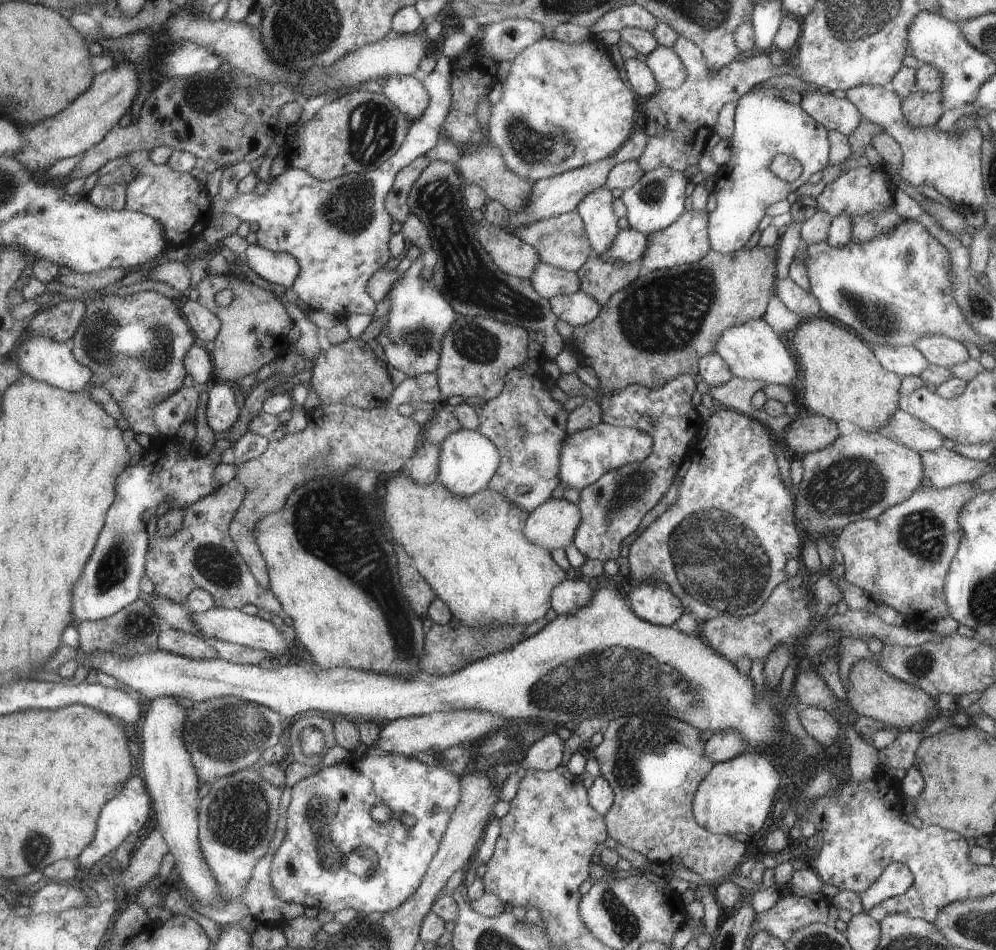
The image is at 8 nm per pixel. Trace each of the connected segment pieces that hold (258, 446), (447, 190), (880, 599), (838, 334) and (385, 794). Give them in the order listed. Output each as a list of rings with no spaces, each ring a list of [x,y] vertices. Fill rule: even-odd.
[[[252,432],[242,435],[228,450],[220,452],[220,460],[226,464],[245,464],[258,458],[268,449],[271,438],[259,436]]]
[[[433,161],[425,172],[414,182],[409,196],[410,211],[416,214],[430,234],[430,248],[438,254],[434,264],[431,283],[448,298],[457,314],[463,316],[482,316],[504,324],[521,325],[531,334],[542,332],[546,337],[543,345],[545,358],[555,360],[561,355],[565,338],[556,329],[557,314],[553,312],[529,279],[509,276],[502,272],[486,252],[480,240],[476,240],[471,214],[464,208],[462,192],[464,180],[456,174],[452,163]]]
[[[971,482],[946,489],[920,487],[909,500],[888,508],[877,519],[858,520],[849,527],[842,528],[842,531],[836,533],[835,548],[840,550],[844,558],[844,579],[862,588],[875,603],[886,604],[900,612],[905,617],[905,623],[912,627],[927,628],[938,619],[947,618],[949,609],[944,597],[944,586],[950,562],[954,559],[961,540],[958,512],[978,492]]]
[[[823,316],[803,321],[796,329],[795,339],[795,350],[800,355],[802,369],[805,370],[806,386],[802,401],[808,410],[813,410],[816,415],[822,415],[836,423],[847,420],[857,430],[867,432],[879,431],[899,411],[898,390],[903,378],[886,370],[869,345],[854,331]]]
[[[367,754],[361,757],[351,757],[345,762],[322,768],[318,774],[302,778],[300,782],[296,782],[291,788],[291,800],[286,814],[286,838],[282,840],[278,850],[272,856],[271,884],[274,892],[280,900],[286,903],[300,904],[304,907],[317,908],[319,911],[326,910],[330,913],[340,912],[345,909],[357,911],[360,915],[371,913],[381,913],[394,911],[401,907],[410,896],[417,892],[421,887],[422,880],[428,874],[429,868],[432,865],[434,856],[440,850],[441,840],[448,830],[450,820],[453,813],[457,810],[460,799],[460,780],[456,778],[456,774],[449,770],[442,770],[440,766],[426,766],[420,764],[418,760],[406,758],[402,754],[380,754],[368,756]],[[377,804],[388,806],[391,811],[391,818],[386,822],[376,822],[371,816],[371,809]]]

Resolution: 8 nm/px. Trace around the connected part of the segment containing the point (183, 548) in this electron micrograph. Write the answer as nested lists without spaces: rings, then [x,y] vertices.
[[[233,479],[228,484],[220,485],[213,495],[204,496],[198,502],[185,509],[182,528],[172,536],[162,536],[156,532],[149,538],[148,552],[146,552],[146,576],[154,584],[154,594],[168,598],[176,604],[185,605],[186,598],[195,589],[203,589],[214,598],[216,608],[240,609],[242,606],[252,604],[256,608],[262,608],[272,614],[281,616],[283,613],[281,602],[274,594],[264,586],[261,586],[257,578],[249,569],[248,562],[237,552],[237,546],[229,533],[229,524],[241,509],[244,502],[246,488],[238,480]]]

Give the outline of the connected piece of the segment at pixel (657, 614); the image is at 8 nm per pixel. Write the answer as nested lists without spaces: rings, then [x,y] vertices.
[[[654,580],[630,584],[630,592],[626,596],[633,612],[652,625],[673,626],[685,614],[680,598],[676,598],[672,590],[658,586]]]

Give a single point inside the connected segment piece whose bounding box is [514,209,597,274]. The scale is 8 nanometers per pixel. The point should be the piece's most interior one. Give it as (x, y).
(561, 241)

